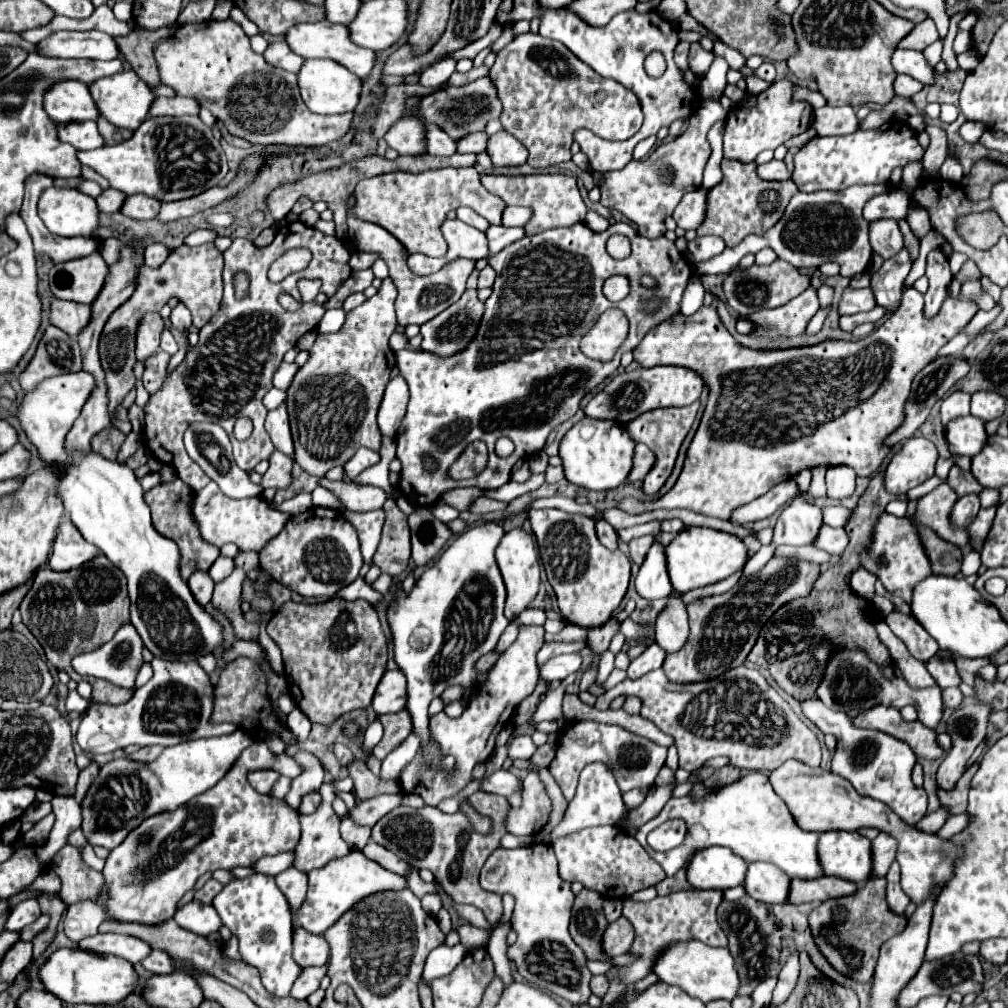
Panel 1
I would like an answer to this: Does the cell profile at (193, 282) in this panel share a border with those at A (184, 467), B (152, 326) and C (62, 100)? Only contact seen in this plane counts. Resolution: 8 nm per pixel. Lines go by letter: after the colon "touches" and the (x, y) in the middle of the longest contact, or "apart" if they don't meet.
A: touches (222, 290)
B: touches (136, 332)
C: apart

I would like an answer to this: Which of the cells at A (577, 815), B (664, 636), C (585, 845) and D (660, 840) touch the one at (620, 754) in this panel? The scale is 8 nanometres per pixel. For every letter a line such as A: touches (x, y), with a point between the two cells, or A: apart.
A: touches (604, 764)
B: apart
C: apart
D: apart

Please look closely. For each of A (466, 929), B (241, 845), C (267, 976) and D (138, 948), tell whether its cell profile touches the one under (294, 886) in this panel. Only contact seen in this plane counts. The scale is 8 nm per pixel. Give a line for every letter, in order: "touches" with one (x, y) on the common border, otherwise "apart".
A: apart
B: apart
C: touches (283, 895)
D: apart

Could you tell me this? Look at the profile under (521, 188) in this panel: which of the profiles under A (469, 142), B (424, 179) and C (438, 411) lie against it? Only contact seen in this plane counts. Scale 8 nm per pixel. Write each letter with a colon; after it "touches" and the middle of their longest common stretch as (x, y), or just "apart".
A: apart
B: touches (491, 192)
C: touches (555, 227)

